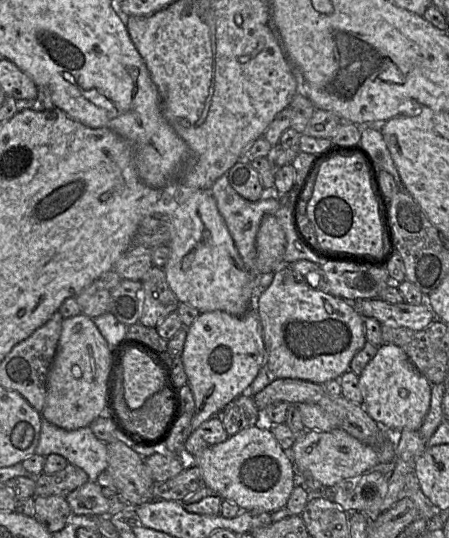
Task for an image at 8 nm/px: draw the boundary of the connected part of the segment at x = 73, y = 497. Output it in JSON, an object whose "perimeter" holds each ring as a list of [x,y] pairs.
{"perimeter":[[[86,482],[70,492],[66,500],[73,514],[76,515],[108,515],[109,498],[105,497],[96,482]]]}

